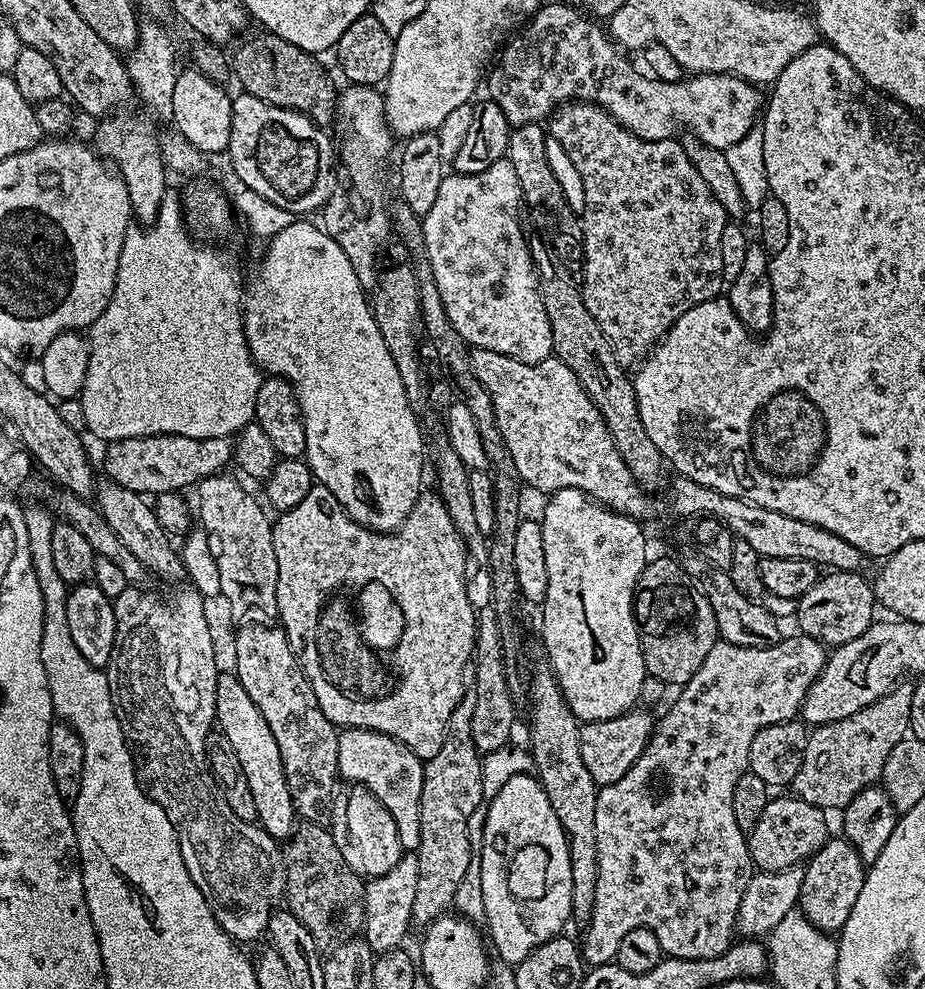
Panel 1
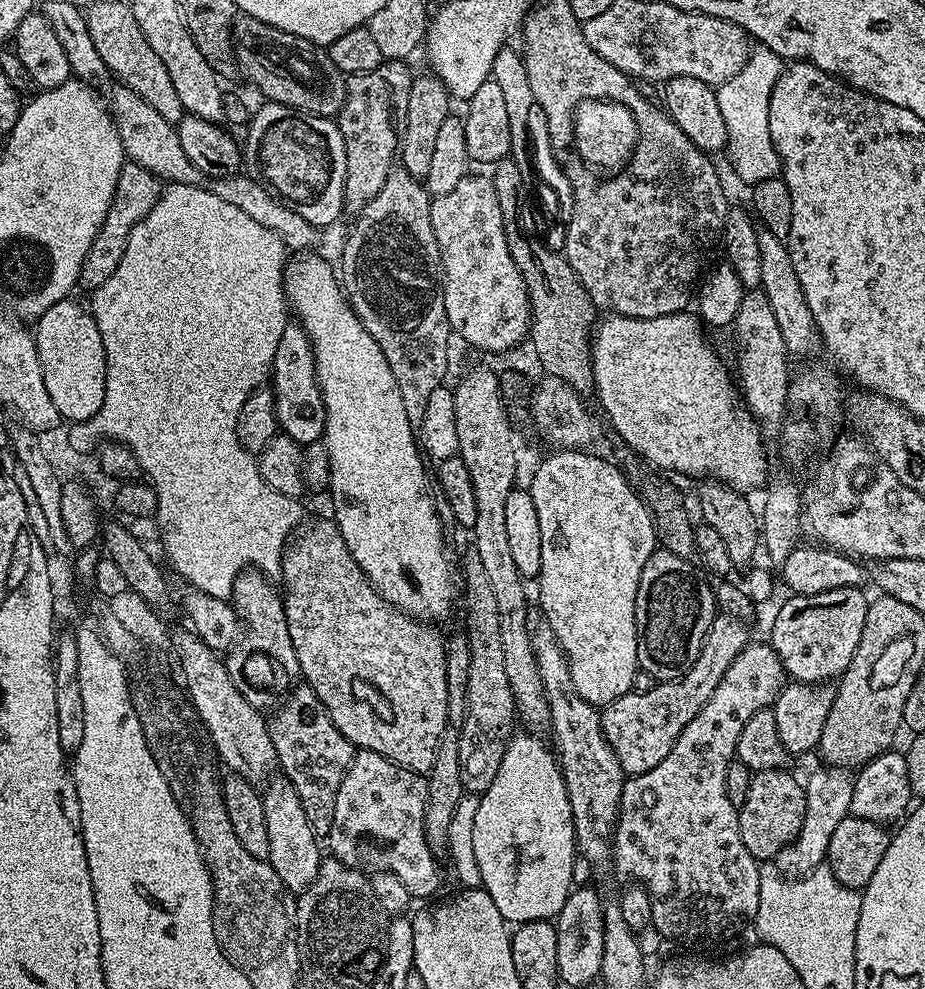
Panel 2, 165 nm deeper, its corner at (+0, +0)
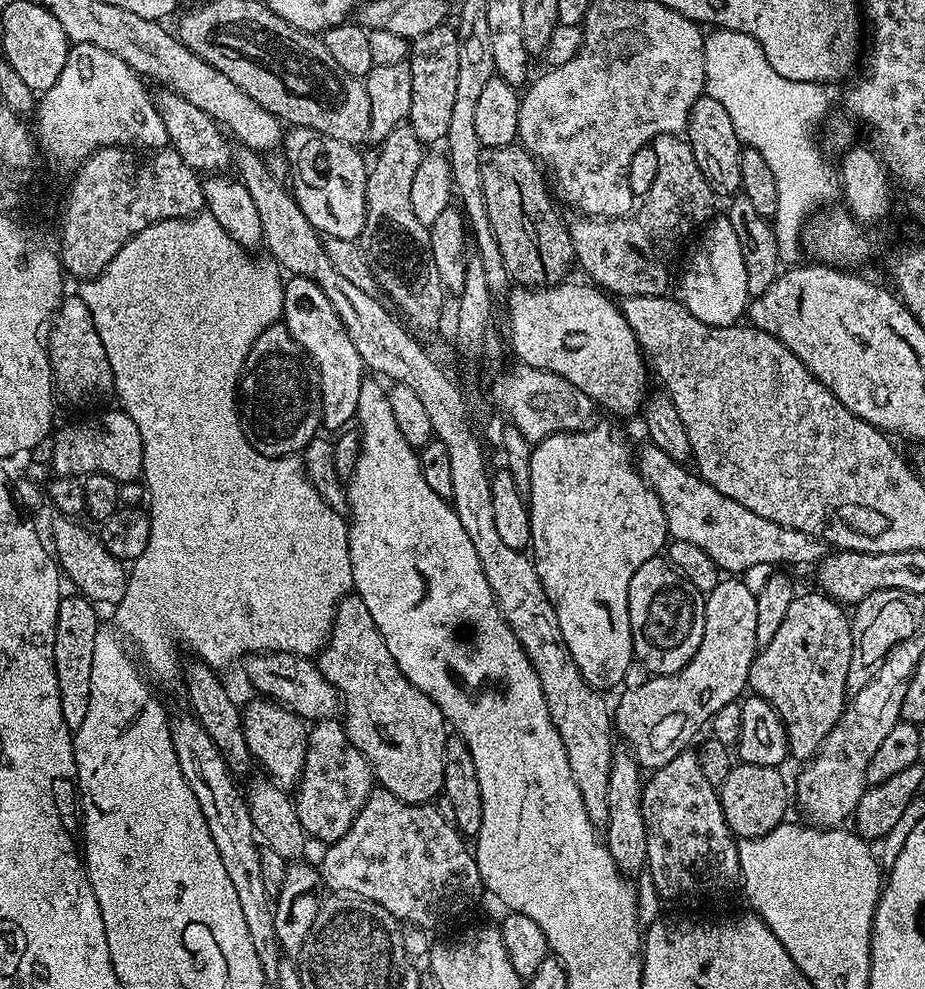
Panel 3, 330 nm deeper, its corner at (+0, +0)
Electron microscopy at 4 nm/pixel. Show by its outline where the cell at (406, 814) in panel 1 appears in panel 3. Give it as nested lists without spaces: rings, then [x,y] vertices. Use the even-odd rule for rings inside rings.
[[[372,791],[362,810],[358,810],[358,818],[354,818],[350,830],[346,830],[338,842],[323,849],[324,857],[318,860],[323,887],[333,888],[331,891],[336,894],[351,894],[378,902],[382,910],[390,910],[390,914],[405,925],[417,924],[429,930],[451,916],[462,915],[480,895],[485,895],[486,889],[480,880],[473,849],[464,845],[467,844],[465,837],[446,819],[445,813],[443,816],[432,807],[436,806],[402,802],[402,798],[389,792]]]

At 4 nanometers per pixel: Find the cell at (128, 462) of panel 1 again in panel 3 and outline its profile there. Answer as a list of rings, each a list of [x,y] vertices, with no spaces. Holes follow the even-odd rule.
[[[283,322],[271,324],[250,346],[250,354],[246,354],[244,369],[240,372],[238,389],[238,407],[240,424],[244,427],[246,438],[258,454],[278,460],[282,456],[296,456],[303,453],[304,448],[321,431],[322,398],[320,397],[320,376],[316,373],[316,365],[304,347],[292,337],[290,330]]]

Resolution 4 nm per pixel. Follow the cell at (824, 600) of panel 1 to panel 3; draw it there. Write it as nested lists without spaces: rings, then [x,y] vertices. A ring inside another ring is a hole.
[[[808,592],[805,596],[804,593],[797,594],[792,599],[790,610],[786,610],[786,618],[782,618],[782,626],[778,626],[772,641],[757,651],[756,660],[750,666],[748,675],[748,688],[770,702],[770,706],[774,706],[779,714],[788,735],[791,759],[800,760],[799,762],[807,762],[816,755],[822,742],[828,737],[830,730],[834,730],[838,718],[844,713],[850,696],[848,675],[852,661],[852,622],[849,613],[844,613],[847,611],[831,595],[820,592]]]

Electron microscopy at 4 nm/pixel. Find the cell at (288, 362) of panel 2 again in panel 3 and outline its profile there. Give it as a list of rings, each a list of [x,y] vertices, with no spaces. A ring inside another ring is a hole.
[[[289,275],[284,280],[282,322],[316,365],[316,373],[320,376],[323,427],[347,429],[356,420],[358,394],[366,379],[366,369],[342,318],[338,318],[334,306],[318,284],[304,276]]]

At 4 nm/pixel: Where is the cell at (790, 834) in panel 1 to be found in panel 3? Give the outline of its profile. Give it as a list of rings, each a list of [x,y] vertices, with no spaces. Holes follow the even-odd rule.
[[[740,762],[730,770],[726,782],[719,784],[722,814],[733,836],[740,840],[758,838],[762,834],[770,834],[770,830],[785,823],[788,800],[790,804],[790,784],[784,781],[782,773],[780,768]]]

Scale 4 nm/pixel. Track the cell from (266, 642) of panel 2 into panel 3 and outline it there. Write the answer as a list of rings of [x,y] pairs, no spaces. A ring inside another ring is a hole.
[[[256,698],[248,705],[243,705],[242,719],[244,737],[253,761],[262,767],[263,775],[273,780],[280,788],[292,790],[300,783],[300,775],[306,762],[309,725],[301,716],[294,714],[283,704],[269,698]]]

